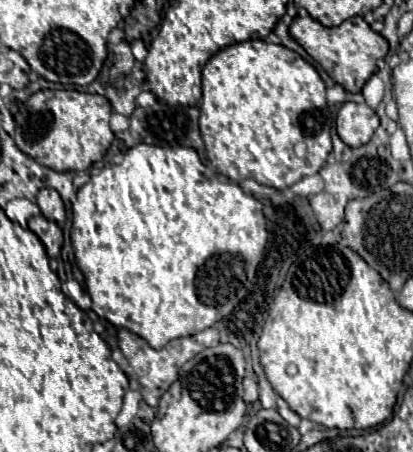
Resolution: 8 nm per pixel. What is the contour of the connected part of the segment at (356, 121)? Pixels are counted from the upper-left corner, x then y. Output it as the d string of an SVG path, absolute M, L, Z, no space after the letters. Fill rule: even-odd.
M345 102L337 112L337 134L339 138L351 146L363 146L369 142L373 132L379 126L379 118L375 110L371 110L367 104L355 104Z

